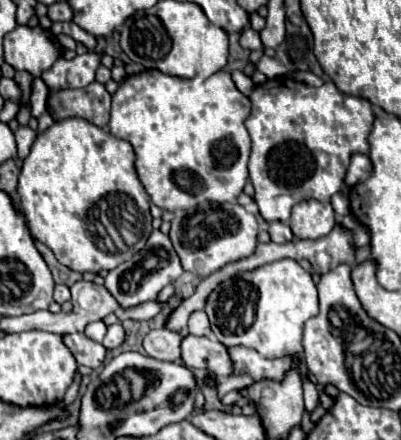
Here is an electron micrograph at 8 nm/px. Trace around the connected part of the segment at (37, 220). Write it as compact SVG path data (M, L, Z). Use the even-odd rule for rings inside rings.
M85 119L55 121L37 135L29 157L23 161L17 195L33 237L47 245L61 265L79 273L111 271L145 245L151 233L149 197L135 175L133 161L131 143L113 137ZM89 209L93 211L89 215L93 235L99 235L105 245L121 253L101 251L91 241L85 227ZM123 241L131 245L127 251L123 251Z

